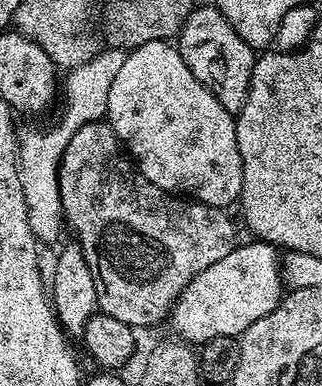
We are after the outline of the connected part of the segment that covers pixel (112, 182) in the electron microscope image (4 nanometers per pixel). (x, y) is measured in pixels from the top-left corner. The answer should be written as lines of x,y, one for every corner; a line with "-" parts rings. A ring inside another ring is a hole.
108,120
81,125
79,131
71,135
71,143
67,143
67,151
63,151
57,178
65,225
73,228
76,244
87,259
87,267
91,267
91,279
95,279
98,310
111,315
111,319
119,319
119,323
134,327
157,325
160,321
162,324
187,283
191,283
199,271
211,267
211,263
219,263
223,255
235,248
235,223
227,219
223,209
155,187
155,183
137,172

